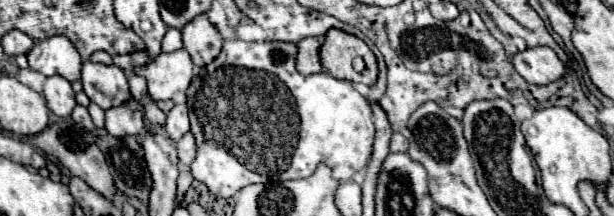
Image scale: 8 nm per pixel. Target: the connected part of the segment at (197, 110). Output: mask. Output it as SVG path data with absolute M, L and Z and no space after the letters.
M226 40L220 56L202 68L198 80L196 94L188 98L190 132L194 134L198 150L190 172L216 198L230 198L244 186L256 182L308 178L318 162L324 162L332 170L332 178L344 182L370 160L374 116L368 100L348 80L332 78L330 74L302 76L296 70L294 42Z

